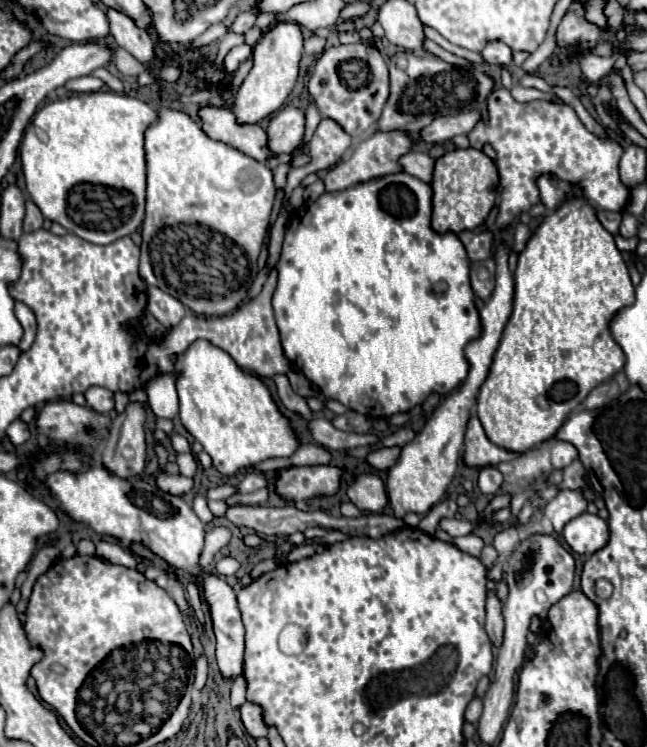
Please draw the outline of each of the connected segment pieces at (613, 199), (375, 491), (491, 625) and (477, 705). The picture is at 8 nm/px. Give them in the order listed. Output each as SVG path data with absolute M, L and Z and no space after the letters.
M493 89L487 97L487 123L481 119L473 131L471 131L471 147L481 150L484 145L491 145L497 153L497 167L501 177L501 195L499 195L499 213L495 219L495 225L489 229L493 237L507 229L515 217L521 213L527 213L535 203L539 203L539 189L537 179L541 175L555 175L573 187L579 189L579 193L591 203L605 211L623 211L629 199L629 189L619 179L619 159L621 159L621 145L615 139L599 139L593 133L585 129L585 125L579 121L577 113L569 105L557 105L551 101L531 101L531 103L517 103L507 89Z
M359 475L347 489L347 495L351 499L351 503L359 509L359 511L367 511L367 513L379 513L383 511L383 507L387 505L387 493L385 493L385 485L383 481L375 475Z
M487 591L487 635L495 647L501 645L501 635L503 635L503 619L501 619L501 601L497 597L497 591Z
M473 697L473 701L467 705L467 711L465 711L465 721L469 721L469 723L477 723L479 721L479 717L481 717L481 711L483 711L483 701L481 699L477 699L477 697Z

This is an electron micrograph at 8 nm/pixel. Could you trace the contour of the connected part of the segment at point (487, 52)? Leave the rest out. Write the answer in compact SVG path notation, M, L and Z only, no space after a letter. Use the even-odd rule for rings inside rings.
M491 41L483 51L481 51L483 59L489 65L499 65L499 67L507 67L511 65L511 49L501 43L501 41Z

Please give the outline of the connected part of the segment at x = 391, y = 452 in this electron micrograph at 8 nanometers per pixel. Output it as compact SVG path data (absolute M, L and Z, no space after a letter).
M381 447L377 451L371 451L365 457L365 461L377 471L387 471L397 463L399 453L401 453L401 447Z

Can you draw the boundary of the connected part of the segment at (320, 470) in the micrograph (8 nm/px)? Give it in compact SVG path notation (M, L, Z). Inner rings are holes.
M335 465L287 467L277 471L275 493L293 501L297 509L305 509L307 501L319 495L335 495L341 485L343 469Z

